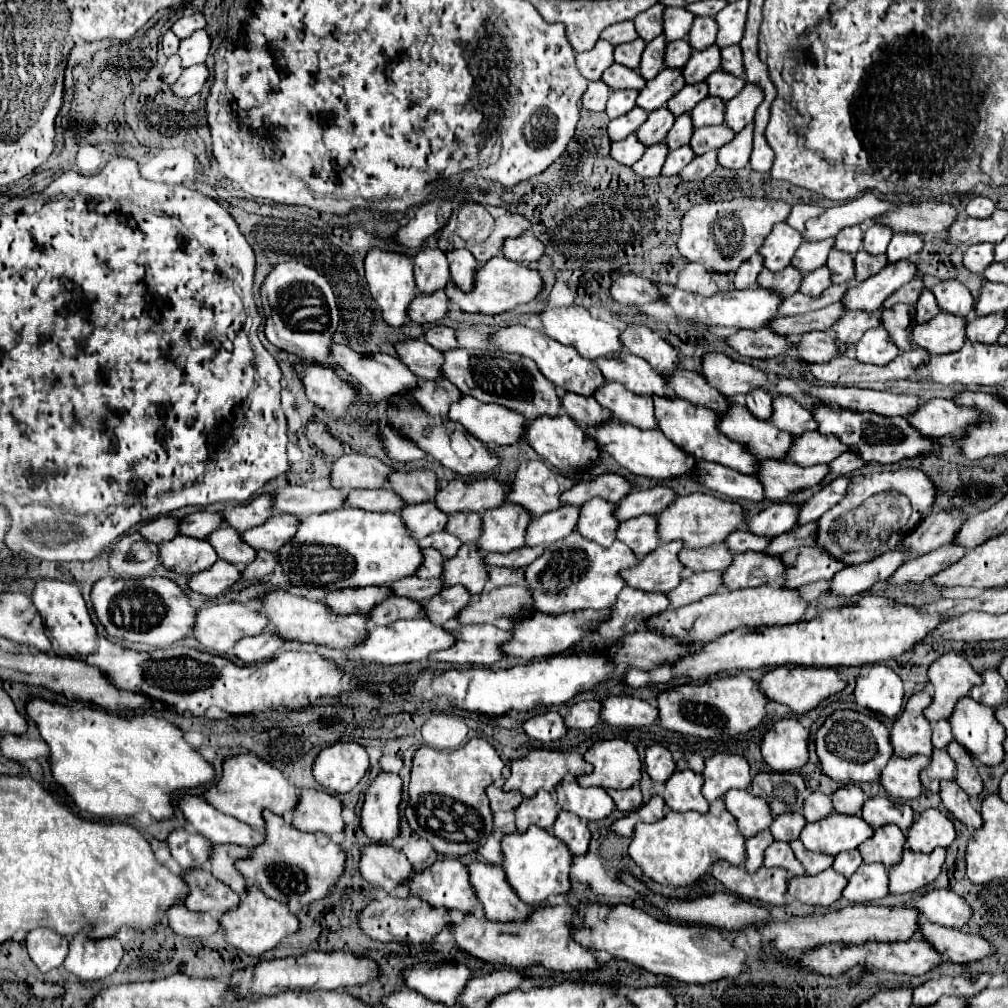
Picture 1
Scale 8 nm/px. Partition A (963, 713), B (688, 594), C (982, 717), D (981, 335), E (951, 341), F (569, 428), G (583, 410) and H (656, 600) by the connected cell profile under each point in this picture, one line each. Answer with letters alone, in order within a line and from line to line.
A C
B
D
E
F
G
H

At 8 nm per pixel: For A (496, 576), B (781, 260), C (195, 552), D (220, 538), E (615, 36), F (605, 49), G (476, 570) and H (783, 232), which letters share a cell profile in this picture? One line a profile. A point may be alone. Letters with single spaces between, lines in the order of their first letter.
A
B H
C
D
E
F
G

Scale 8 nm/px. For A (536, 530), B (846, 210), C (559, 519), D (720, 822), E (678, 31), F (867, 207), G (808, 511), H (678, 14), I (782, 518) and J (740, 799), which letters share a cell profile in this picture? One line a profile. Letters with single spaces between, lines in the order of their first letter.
A C
B F
D
E H
G
I
J

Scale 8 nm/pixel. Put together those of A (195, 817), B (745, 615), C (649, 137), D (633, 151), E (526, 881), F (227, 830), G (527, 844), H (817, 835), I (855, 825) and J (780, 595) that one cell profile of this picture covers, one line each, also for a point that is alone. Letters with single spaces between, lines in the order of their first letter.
A F
B J
C
D
E G
H I

